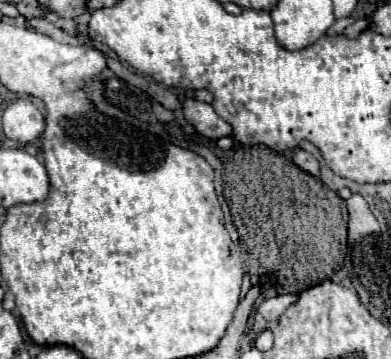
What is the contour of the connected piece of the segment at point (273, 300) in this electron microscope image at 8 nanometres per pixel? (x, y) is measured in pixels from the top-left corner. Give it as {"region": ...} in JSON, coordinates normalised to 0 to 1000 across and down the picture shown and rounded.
{"region":[[[731,819],[731,825],[685,825],[665,841],[665,852],[655,858],[675,886],[680,897],[701,897],[716,886],[716,875],[757,836],[762,825],[757,819]]]}

